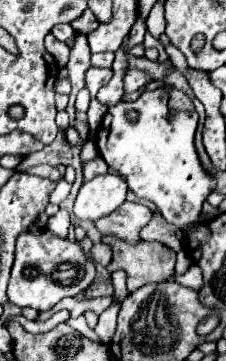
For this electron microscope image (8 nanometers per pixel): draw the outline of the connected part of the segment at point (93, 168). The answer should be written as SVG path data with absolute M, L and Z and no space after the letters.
M97 156L97 158L93 158L91 162L85 162L85 164L83 164L85 180L91 180L91 178L95 178L95 176L107 172L107 170L109 170L109 166L105 164L105 160L101 160L101 156Z

